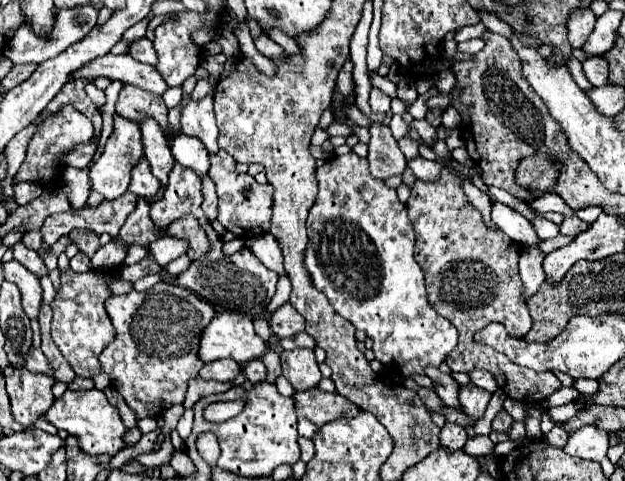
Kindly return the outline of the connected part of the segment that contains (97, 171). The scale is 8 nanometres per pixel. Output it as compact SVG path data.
M114 115L114 131L112 131L108 143L106 143L106 149L104 149L104 153L100 155L100 159L92 165L92 169L88 173L90 183L92 183L92 191L98 191L108 201L122 197L126 193L128 183L130 183L130 171L134 169L134 165L140 159L144 159L140 127L136 123L130 123L128 119L122 119L120 115Z

